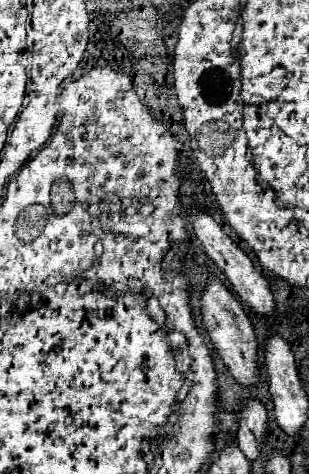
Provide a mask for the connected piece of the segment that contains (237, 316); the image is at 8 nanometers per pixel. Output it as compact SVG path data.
M209 277L205 281L205 289L201 291L201 319L203 319L203 325L209 333L209 339L215 347L217 355L227 365L231 375L243 385L253 385L257 381L257 373L259 373L255 331L253 331L253 325L251 325L249 317L245 315L241 303L237 299L233 299L229 289L217 277Z

